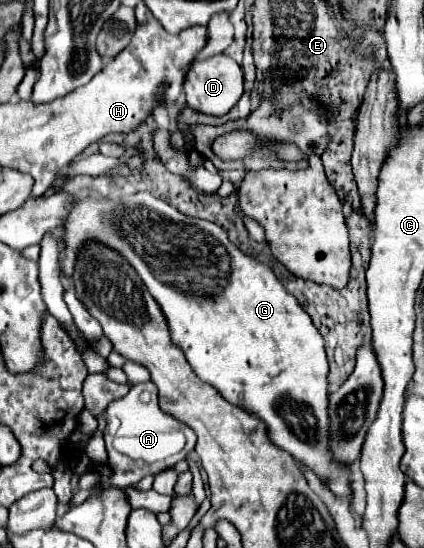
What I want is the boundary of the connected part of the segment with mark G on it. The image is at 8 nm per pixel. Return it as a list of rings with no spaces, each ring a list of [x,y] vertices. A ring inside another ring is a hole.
[[[85,191],[73,205],[69,215],[63,219],[63,243],[65,259],[61,261],[61,273],[69,279],[69,289],[65,289],[63,299],[69,307],[76,327],[87,339],[103,335],[99,322],[90,315],[74,290],[73,269],[77,261],[77,251],[87,245],[87,241],[97,241],[113,251],[117,251],[125,261],[137,271],[153,299],[159,303],[167,325],[169,335],[175,347],[179,347],[197,373],[209,385],[221,391],[221,395],[233,403],[249,409],[259,415],[269,429],[269,439],[293,455],[293,459],[303,461],[319,477],[323,477],[329,489],[337,495],[351,495],[349,489],[349,469],[333,465],[329,457],[329,437],[327,437],[327,357],[323,349],[323,337],[317,327],[311,323],[307,311],[299,301],[285,291],[275,273],[255,257],[237,249],[227,233],[203,219],[193,219],[179,213],[169,203],[153,197],[151,193],[133,193],[121,195],[117,199],[103,197],[99,193]],[[185,245],[197,245],[193,253],[185,251]]]

